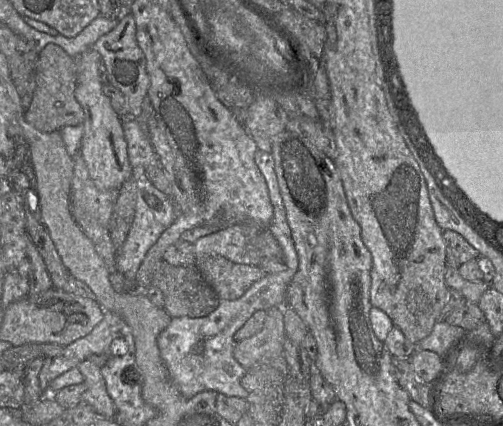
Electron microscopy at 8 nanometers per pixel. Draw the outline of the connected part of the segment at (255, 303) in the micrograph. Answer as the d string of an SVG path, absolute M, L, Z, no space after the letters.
M257 150L255 164L266 181L270 202L273 206L273 218L265 229L269 230L278 241L287 270L276 274L266 274L237 300L220 299L218 307L208 316L171 318L168 326L158 335L157 346L171 381L187 398L209 390L242 399L248 397L248 392L241 385L241 379L247 369L240 365L233 356L236 345L233 336L256 311L266 311L272 307L286 308L286 289L298 270L299 259L287 222L272 154Z

